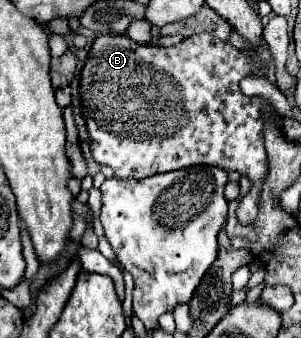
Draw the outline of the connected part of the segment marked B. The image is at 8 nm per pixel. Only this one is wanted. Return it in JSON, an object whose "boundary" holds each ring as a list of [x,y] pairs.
{"boundary":[[[200,33],[200,35],[192,35],[188,39],[184,39],[182,43],[178,43],[176,47],[158,47],[158,45],[140,45],[134,43],[130,37],[126,35],[98,35],[92,41],[92,47],[88,51],[88,59],[82,67],[82,77],[80,77],[80,105],[82,105],[82,117],[86,119],[86,129],[88,129],[88,143],[90,143],[90,153],[92,159],[98,165],[108,165],[114,169],[116,177],[126,179],[126,177],[134,177],[134,179],[144,179],[156,173],[166,173],[166,171],[174,171],[174,169],[184,169],[190,165],[216,165],[216,167],[224,167],[226,171],[240,171],[242,175],[250,177],[252,191],[242,199],[236,215],[240,219],[242,225],[250,225],[256,219],[258,213],[258,195],[260,195],[260,185],[268,173],[268,161],[266,161],[266,151],[264,151],[264,121],[262,117],[262,109],[266,109],[268,105],[264,103],[262,97],[248,97],[240,91],[238,83],[242,77],[246,77],[248,73],[258,73],[262,69],[262,63],[256,61],[248,51],[236,49],[232,47],[228,41],[216,39],[210,33]]]}

